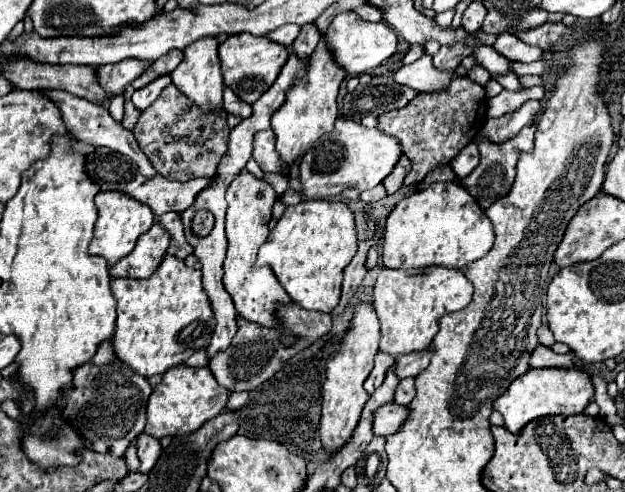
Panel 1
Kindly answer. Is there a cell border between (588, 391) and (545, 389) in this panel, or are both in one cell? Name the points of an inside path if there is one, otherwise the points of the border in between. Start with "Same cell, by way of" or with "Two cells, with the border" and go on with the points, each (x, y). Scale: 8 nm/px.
Same cell, by way of (567, 398)

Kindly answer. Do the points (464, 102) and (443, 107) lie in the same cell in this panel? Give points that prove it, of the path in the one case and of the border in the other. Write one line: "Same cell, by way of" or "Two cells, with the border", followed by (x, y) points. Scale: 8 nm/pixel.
Same cell, by way of (454, 99)

